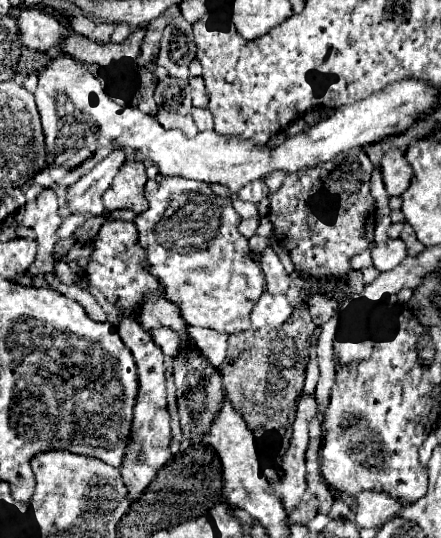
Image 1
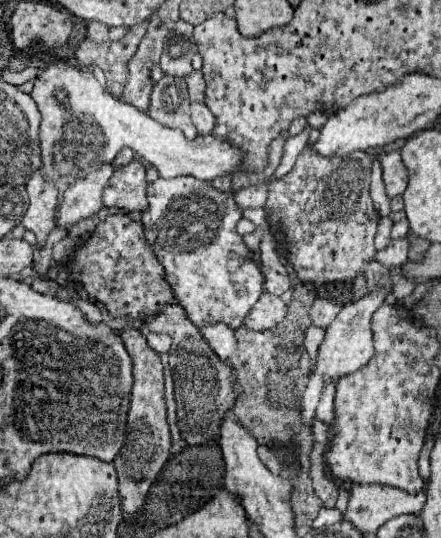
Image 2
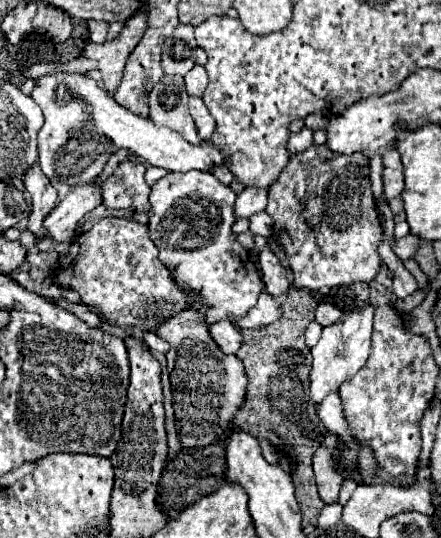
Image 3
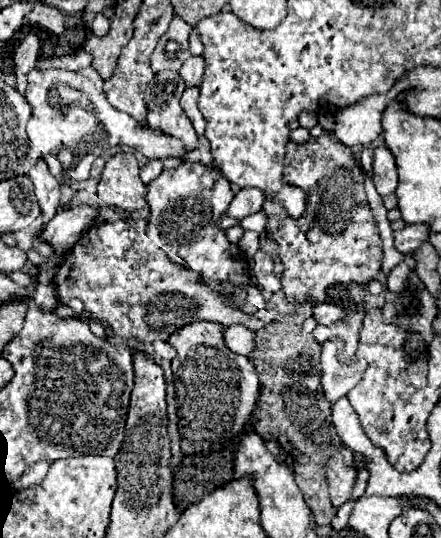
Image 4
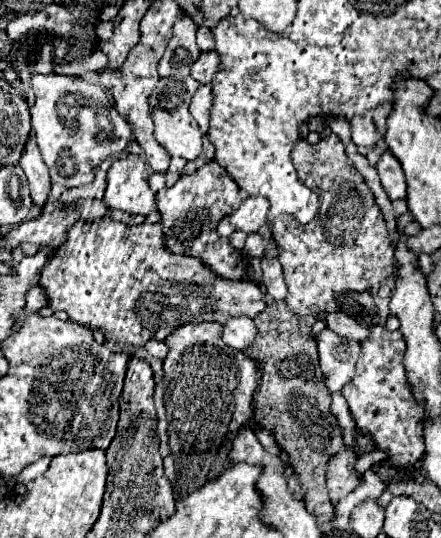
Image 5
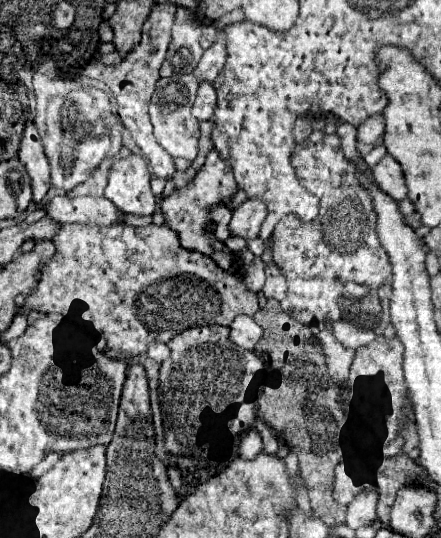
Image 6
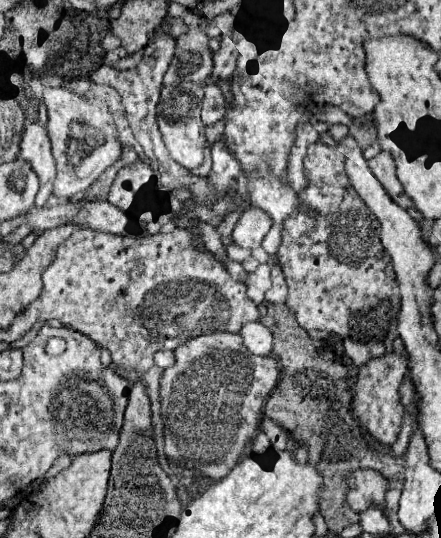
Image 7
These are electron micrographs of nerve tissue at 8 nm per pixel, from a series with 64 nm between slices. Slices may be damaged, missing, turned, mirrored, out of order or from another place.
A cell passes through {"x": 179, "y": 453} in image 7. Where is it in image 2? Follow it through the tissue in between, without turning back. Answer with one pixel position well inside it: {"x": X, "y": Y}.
{"x": 204, "y": 385}

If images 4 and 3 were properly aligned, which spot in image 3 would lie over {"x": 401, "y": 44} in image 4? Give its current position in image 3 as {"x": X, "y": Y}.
{"x": 408, "y": 48}

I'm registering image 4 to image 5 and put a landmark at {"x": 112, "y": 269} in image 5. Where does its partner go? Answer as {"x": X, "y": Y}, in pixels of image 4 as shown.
{"x": 119, "y": 273}

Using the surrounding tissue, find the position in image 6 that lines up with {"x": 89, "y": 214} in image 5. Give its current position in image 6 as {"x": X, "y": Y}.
{"x": 89, "y": 214}

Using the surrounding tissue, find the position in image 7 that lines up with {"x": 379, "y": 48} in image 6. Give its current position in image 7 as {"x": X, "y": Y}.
{"x": 374, "y": 42}

